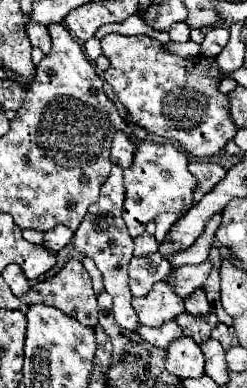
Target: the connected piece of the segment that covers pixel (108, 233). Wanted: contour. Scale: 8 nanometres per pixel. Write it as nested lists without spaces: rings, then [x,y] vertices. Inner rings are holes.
[[[113,164],[111,168],[111,174],[109,178],[105,180],[105,184],[101,186],[101,196],[99,196],[99,202],[95,202],[85,220],[79,224],[75,236],[73,236],[73,244],[75,248],[93,258],[93,262],[97,264],[97,268],[101,270],[103,274],[103,284],[105,284],[105,290],[111,294],[113,298],[113,312],[115,312],[115,320],[119,326],[125,326],[125,328],[133,328],[137,330],[141,324],[139,324],[139,318],[137,318],[137,312],[133,310],[131,306],[131,292],[129,292],[129,286],[127,286],[127,280],[129,280],[129,260],[133,258],[133,238],[129,236],[127,228],[125,228],[125,222],[121,218],[121,210],[123,210],[123,202],[125,202],[125,182],[123,182],[123,168]]]

